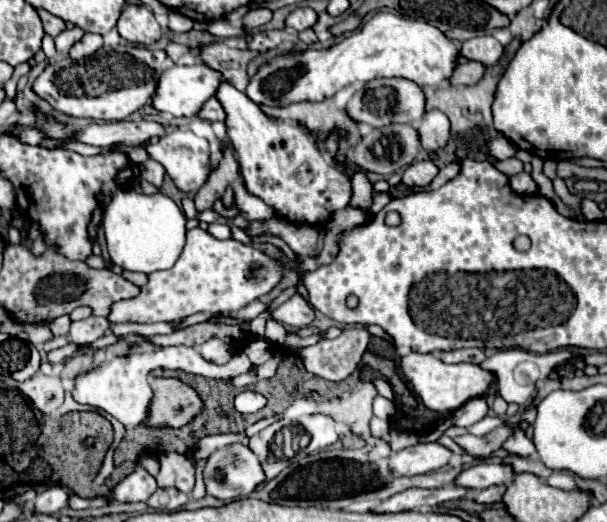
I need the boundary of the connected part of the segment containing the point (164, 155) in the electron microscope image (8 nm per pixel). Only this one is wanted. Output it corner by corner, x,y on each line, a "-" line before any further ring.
171,128
165,136
161,136
155,142
149,142
143,146
149,154
149,158
157,160
169,178
175,182
175,186
183,192
195,192
203,186
207,180
209,172
209,142
205,138
195,136
191,130
181,130
181,128

